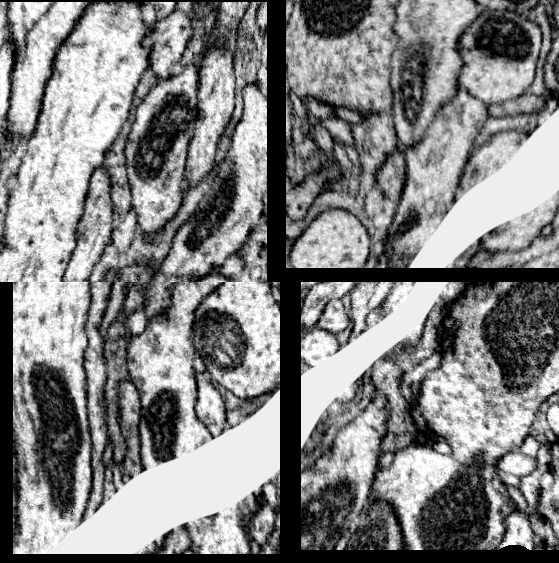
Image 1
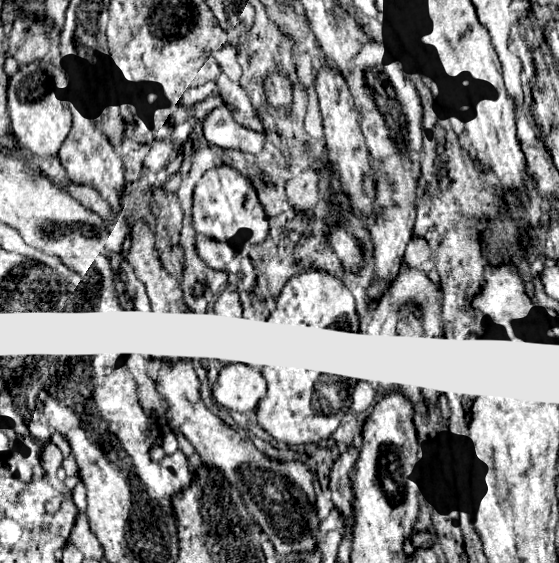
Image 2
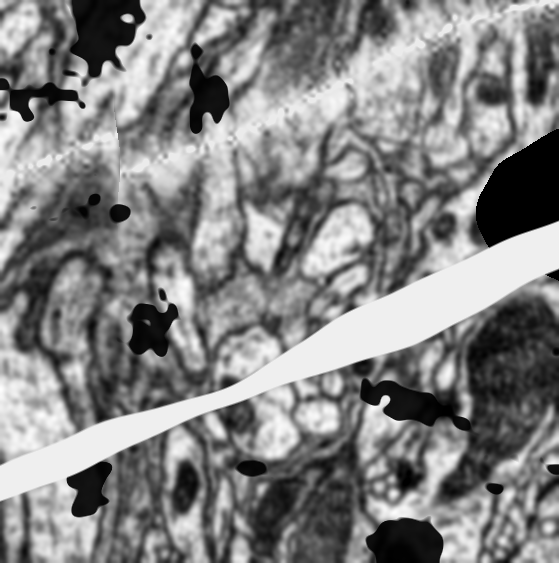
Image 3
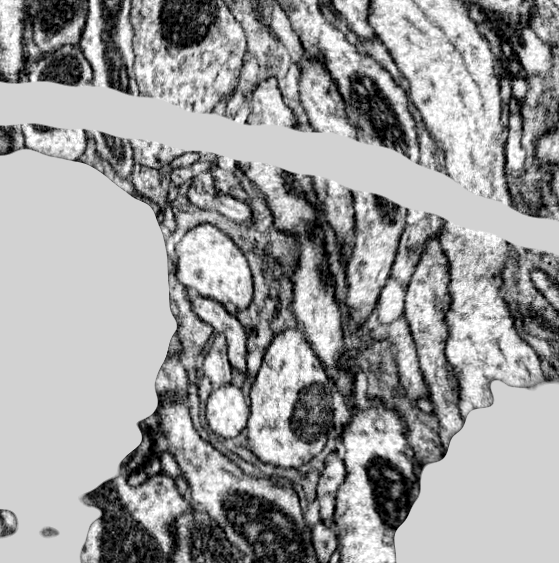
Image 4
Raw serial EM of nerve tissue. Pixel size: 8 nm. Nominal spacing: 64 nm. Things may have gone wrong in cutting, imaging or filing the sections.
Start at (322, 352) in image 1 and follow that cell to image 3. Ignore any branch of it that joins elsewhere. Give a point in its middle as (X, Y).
(316, 416)

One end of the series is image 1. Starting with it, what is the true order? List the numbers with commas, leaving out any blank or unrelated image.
1, 4, 2, 3

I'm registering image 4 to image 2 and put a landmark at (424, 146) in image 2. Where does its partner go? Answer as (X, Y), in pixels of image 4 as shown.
(418, 156)

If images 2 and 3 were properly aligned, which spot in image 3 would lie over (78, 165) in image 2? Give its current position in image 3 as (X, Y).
(454, 161)

